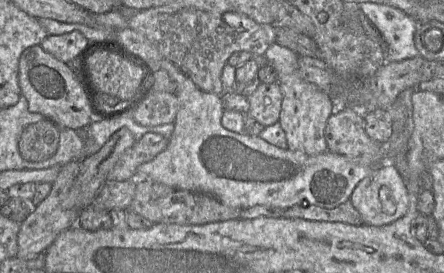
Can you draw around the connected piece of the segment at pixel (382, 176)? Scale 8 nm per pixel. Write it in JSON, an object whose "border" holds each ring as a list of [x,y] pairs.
{"border":[[[392,163],[377,166],[354,188],[349,201],[361,215],[365,225],[384,226],[402,218],[409,209],[406,182]]]}

